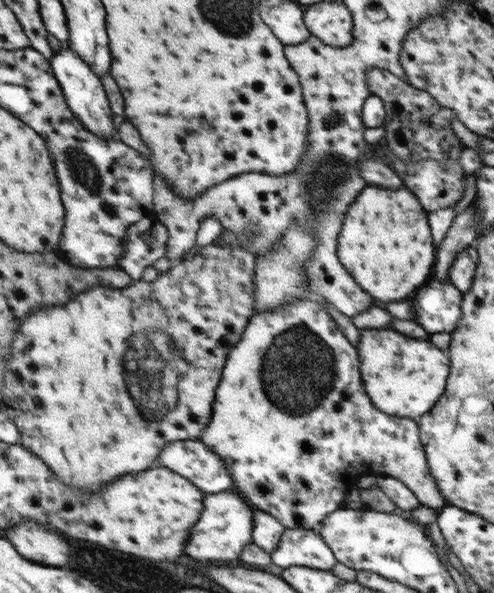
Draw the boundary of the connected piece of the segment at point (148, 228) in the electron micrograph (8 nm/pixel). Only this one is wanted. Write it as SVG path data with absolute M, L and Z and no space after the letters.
M142 218L128 229L123 239L123 254L119 257L119 267L136 281L142 279L146 267L166 255L169 233L167 227L157 219Z

